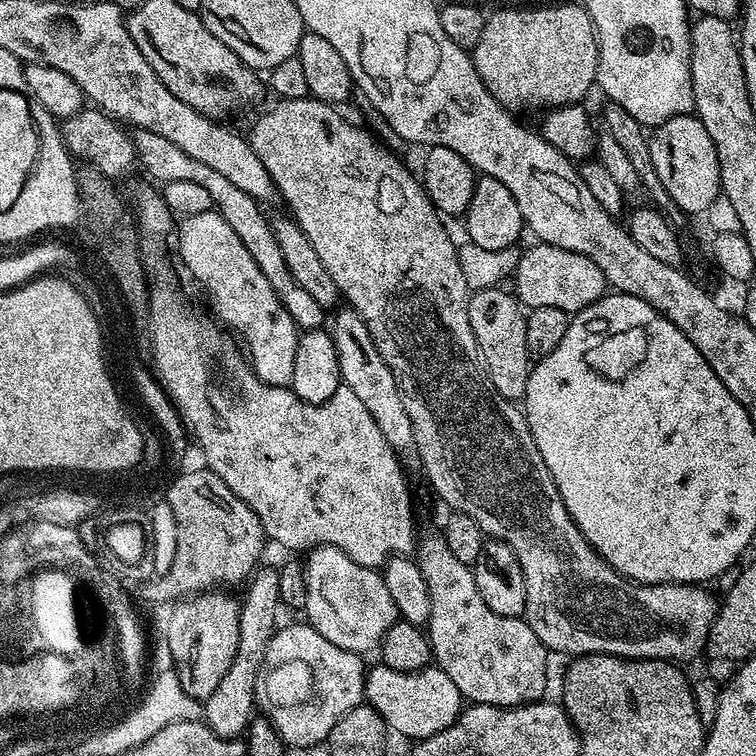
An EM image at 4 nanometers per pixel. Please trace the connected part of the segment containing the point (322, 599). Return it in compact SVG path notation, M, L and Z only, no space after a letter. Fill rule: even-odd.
M324 544L307 553L308 560L303 561L304 581L306 582L306 602L303 611L308 612L307 623L311 624L326 642L342 646L361 654L379 649L386 630L395 624L398 613L390 590L386 590L383 575L377 569L367 568L354 562L342 550Z

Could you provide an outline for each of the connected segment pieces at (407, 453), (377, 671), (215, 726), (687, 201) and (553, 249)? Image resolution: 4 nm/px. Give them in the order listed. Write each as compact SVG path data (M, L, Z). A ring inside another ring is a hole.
M351 306L341 307L336 314L333 320L331 317L330 331L334 350L338 354L343 387L354 390L354 395L361 400L362 406L366 406L370 418L378 422L378 430L382 430L382 438L386 438L386 442L396 451L401 461L405 465L415 465L418 457L414 442L414 426L410 426L410 414L406 414L406 406L402 406L402 394L398 390L398 382L394 382L394 374L390 374L390 366L386 366L382 354L378 354L378 346L366 322Z
M382 662L367 669L364 678L364 698L388 725L393 733L409 736L419 742L446 730L460 716L462 697L458 686L440 668L429 666L417 672L390 670Z
M257 567L243 589L245 592L240 600L240 613L238 614L238 650L234 654L234 662L230 662L230 670L222 674L222 682L218 682L214 694L210 694L210 698L202 704L204 723L214 734L227 740L243 737L254 719L256 676L266 658L266 646L273 634L278 631L276 608L281 607L278 590L280 574L275 567L264 567Z
M689 114L670 118L653 132L656 133L651 133L648 149L654 162L654 170L658 170L658 179L662 186L666 186L666 194L674 198L681 213L707 213L710 202L721 195L721 190L718 154L714 154L714 142L710 142L706 126L702 126L695 114Z
M533 243L533 248L524 248L514 273L514 295L525 309L538 306L558 306L558 310L575 314L600 299L606 292L606 281L598 265L590 262L586 254L574 254L558 246Z

